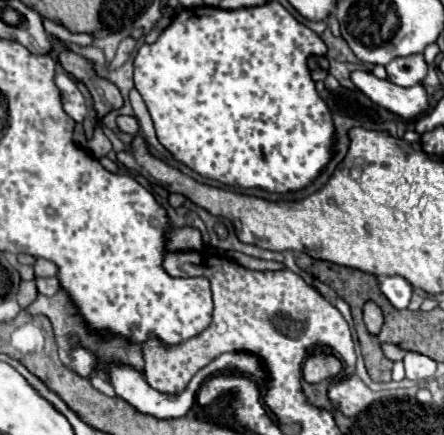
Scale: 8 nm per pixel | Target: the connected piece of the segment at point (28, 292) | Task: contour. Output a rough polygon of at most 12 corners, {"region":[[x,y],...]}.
{"region":[[20,282],[18,302],[26,308],[36,298],[34,282]]}

